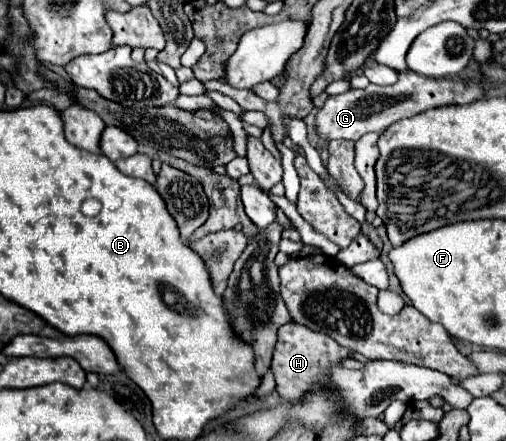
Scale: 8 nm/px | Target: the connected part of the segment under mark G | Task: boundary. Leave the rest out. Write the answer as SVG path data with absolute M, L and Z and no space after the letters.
M399 73L399 81L389 87L369 85L367 89L347 91L335 97L329 97L317 115L317 135L325 141L347 139L359 141L365 133L383 133L391 123L413 117L423 111L443 107L443 105L467 105L485 95L485 85L481 79L471 83L457 79L427 79L415 73Z

